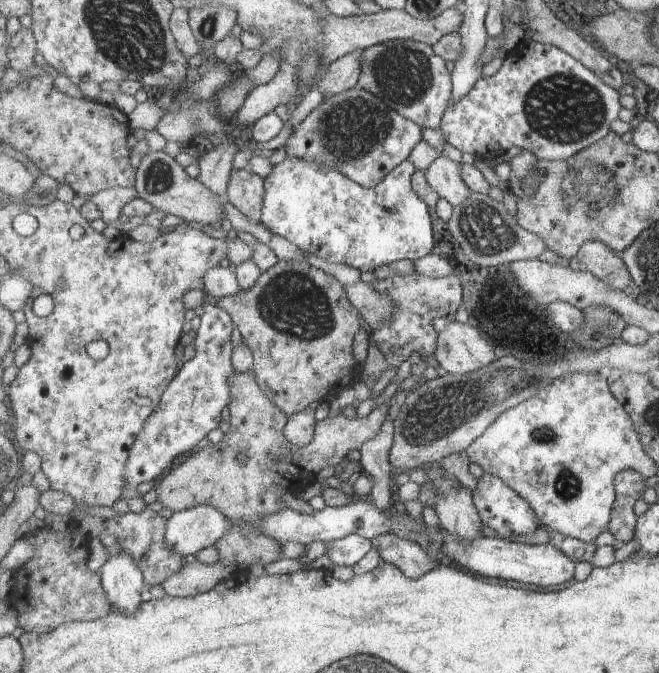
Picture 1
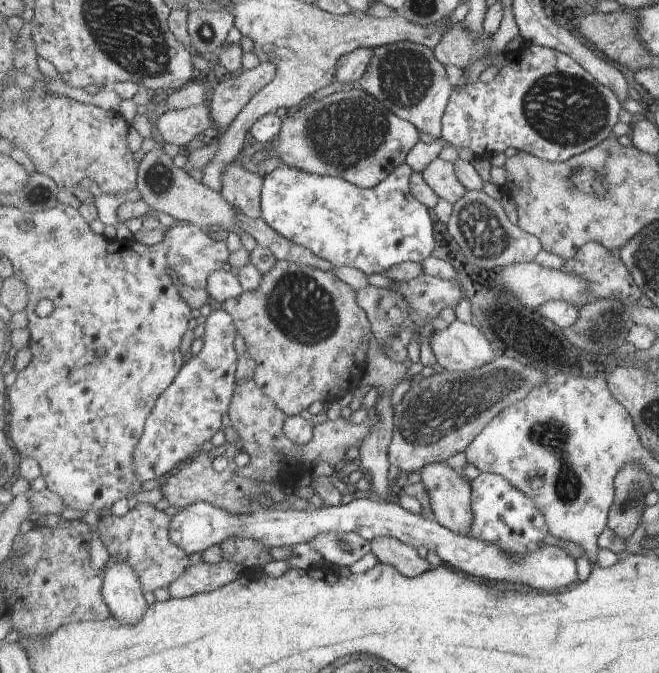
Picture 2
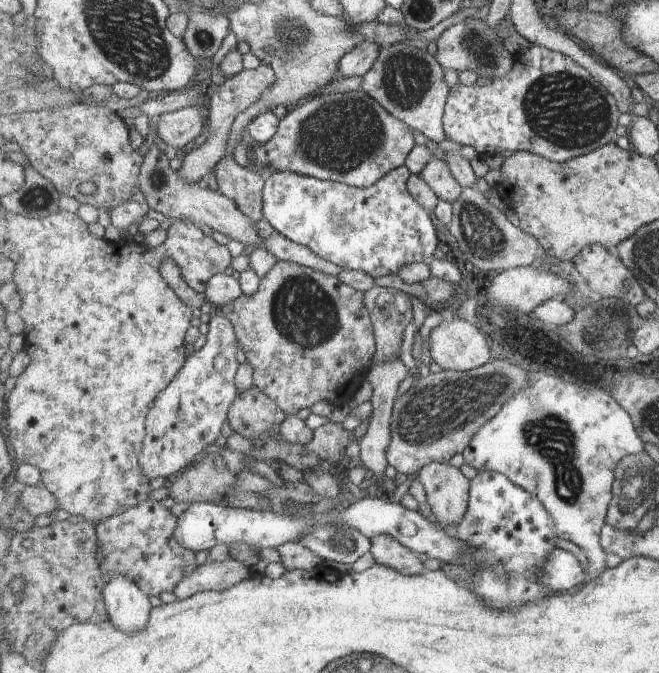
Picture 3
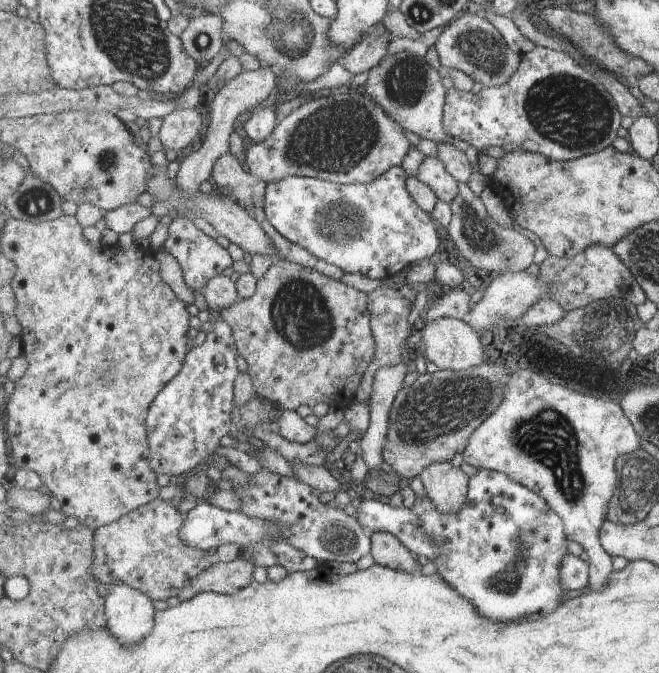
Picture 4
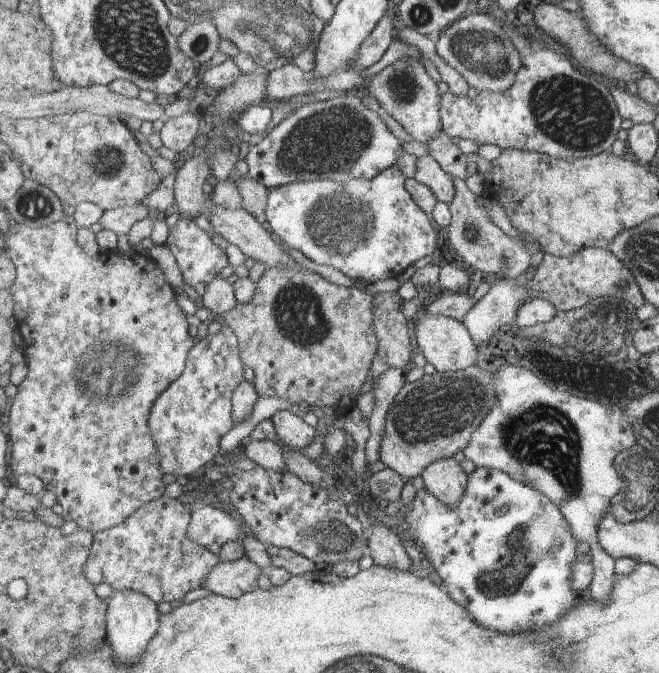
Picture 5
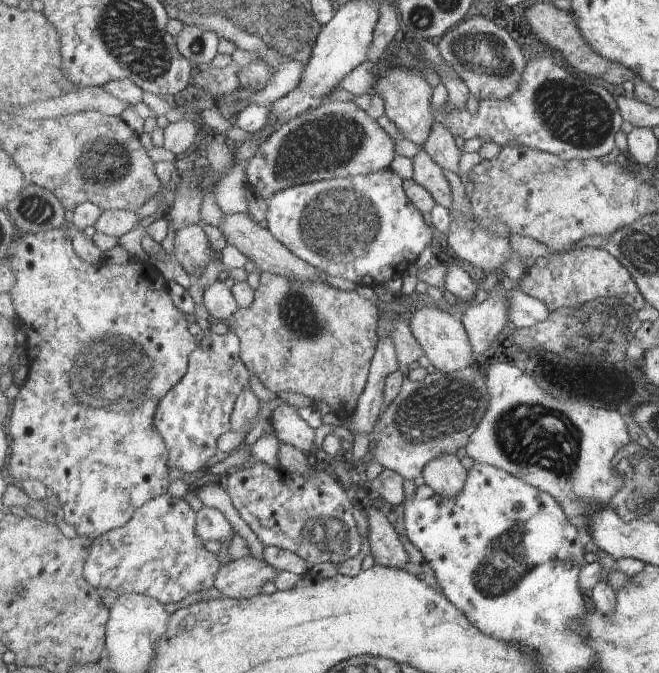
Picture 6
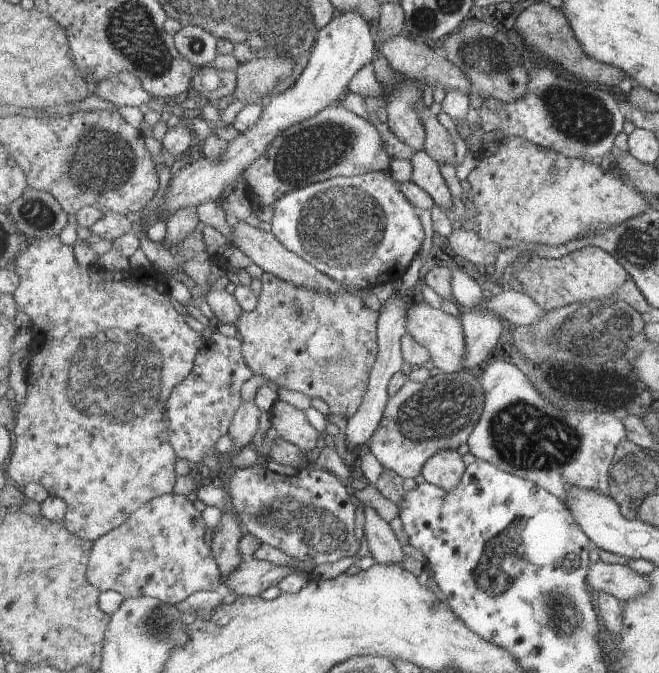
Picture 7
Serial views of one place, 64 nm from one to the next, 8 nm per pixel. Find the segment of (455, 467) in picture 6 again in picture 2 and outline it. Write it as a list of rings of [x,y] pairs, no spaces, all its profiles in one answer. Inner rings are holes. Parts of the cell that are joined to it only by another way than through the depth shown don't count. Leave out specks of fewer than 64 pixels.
[[[447,462],[429,464],[420,472],[422,483],[429,492],[430,505],[435,520],[442,526],[449,528],[454,534],[468,536],[474,524],[472,502],[472,484],[465,477],[461,477]]]

